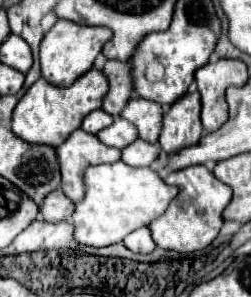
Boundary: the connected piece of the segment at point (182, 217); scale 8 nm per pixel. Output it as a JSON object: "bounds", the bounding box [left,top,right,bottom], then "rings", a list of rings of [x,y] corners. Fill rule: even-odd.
{"bounds":[149,165,231,253],"rings":[[[205,165],[185,167],[181,171],[171,173],[165,181],[169,185],[181,187],[181,193],[171,201],[167,211],[149,225],[153,233],[153,241],[161,249],[169,249],[177,253],[193,253],[205,249],[219,235],[219,229],[223,225],[221,213],[231,201],[229,185],[219,181],[211,171],[207,171]]]}

